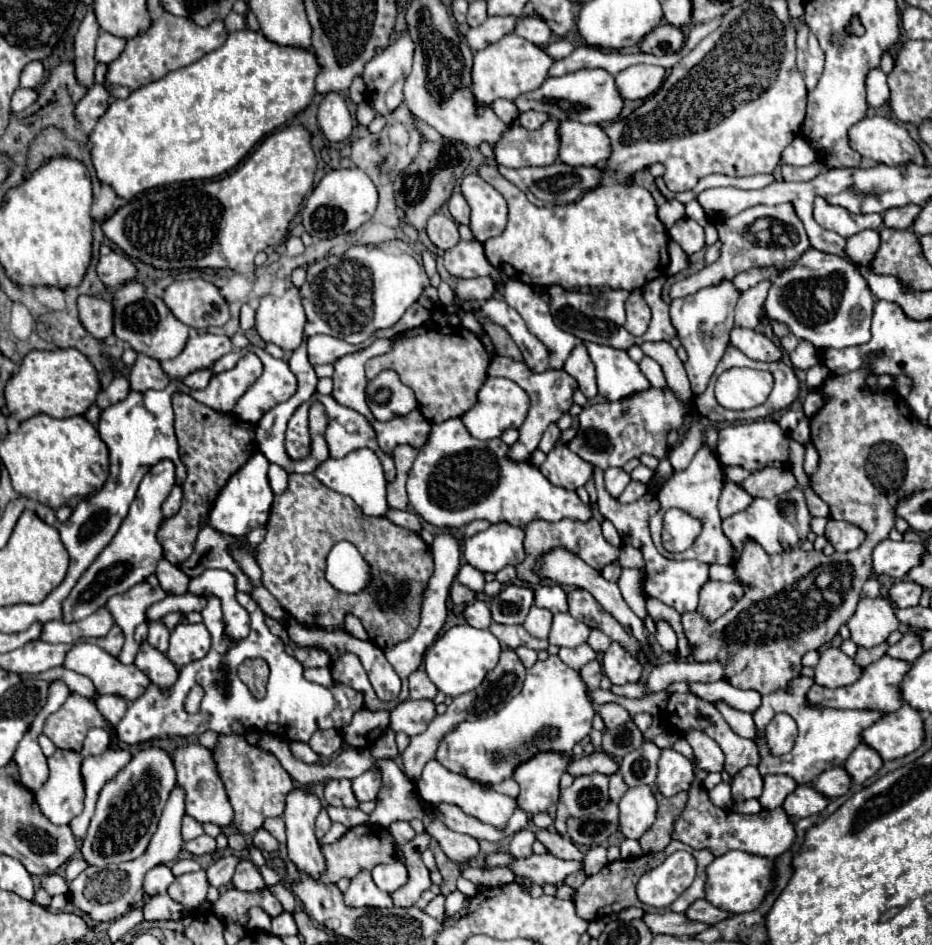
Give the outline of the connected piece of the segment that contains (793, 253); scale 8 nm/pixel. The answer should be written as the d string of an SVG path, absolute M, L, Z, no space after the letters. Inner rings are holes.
M782 203L782 205L774 205L774 207L766 207L766 205L756 205L750 207L730 219L726 219L724 223L718 225L718 235L722 241L722 255L716 263L704 267L702 271L676 281L670 285L670 299L680 299L686 295L696 293L698 289L706 287L706 285L716 285L720 279L732 279L736 273L746 271L754 265L790 265L796 259L802 257L802 253L808 251L810 241L806 235L806 229L800 221L800 217L796 215L794 207L790 203ZM758 219L768 219L770 227L760 229L756 227Z

